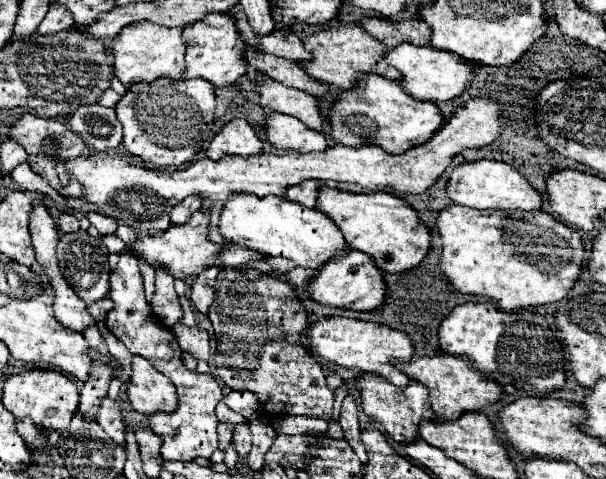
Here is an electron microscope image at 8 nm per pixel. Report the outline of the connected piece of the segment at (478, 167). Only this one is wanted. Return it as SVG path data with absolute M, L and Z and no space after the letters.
M469 161L453 167L445 195L457 203L457 205L467 205L473 209L539 209L541 207L541 195L523 179L519 171L515 171L511 165L503 161Z

